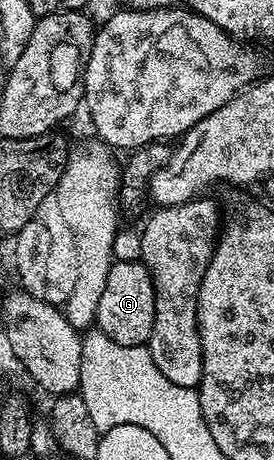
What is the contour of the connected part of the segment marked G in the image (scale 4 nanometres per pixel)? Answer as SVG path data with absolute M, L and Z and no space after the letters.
M140 259L114 260L111 271L107 271L107 287L103 287L103 295L99 298L96 328L103 330L120 345L145 345L154 323L155 287L145 262Z

